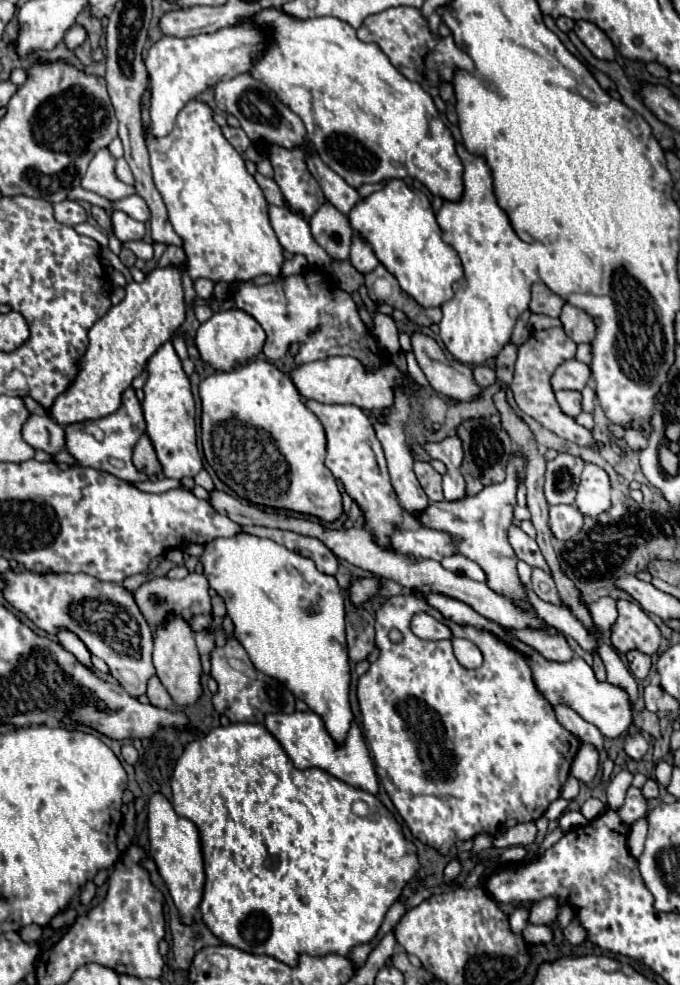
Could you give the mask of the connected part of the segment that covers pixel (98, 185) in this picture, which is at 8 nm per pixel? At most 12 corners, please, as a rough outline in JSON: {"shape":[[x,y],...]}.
{"shape":[[108,150],[96,152],[80,186],[108,200],[134,194],[114,176]]}

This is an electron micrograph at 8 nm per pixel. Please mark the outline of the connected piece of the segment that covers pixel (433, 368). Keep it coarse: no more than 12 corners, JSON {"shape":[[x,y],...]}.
{"shape":[[416,332],[412,346],[434,390],[460,402],[482,388],[472,368],[448,360],[434,338]]}

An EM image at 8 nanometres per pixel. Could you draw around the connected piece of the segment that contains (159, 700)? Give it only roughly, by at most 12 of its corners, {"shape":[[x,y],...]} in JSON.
{"shape":[[154,676],[148,682],[148,700],[156,708],[172,708],[172,698]]}

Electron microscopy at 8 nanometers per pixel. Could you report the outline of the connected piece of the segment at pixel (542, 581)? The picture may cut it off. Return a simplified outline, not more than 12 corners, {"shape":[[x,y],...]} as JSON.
{"shape":[[544,570],[532,572],[532,590],[560,606],[556,584]]}

